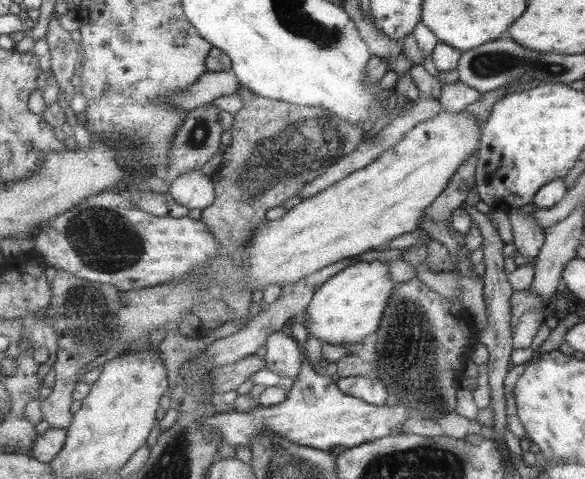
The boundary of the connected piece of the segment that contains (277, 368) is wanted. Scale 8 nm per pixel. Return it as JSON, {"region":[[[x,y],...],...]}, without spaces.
{"region":[[[275,332],[269,336],[266,351],[264,360],[270,371],[281,377],[289,377],[294,383],[298,381],[304,362],[303,351],[293,336]]]}

